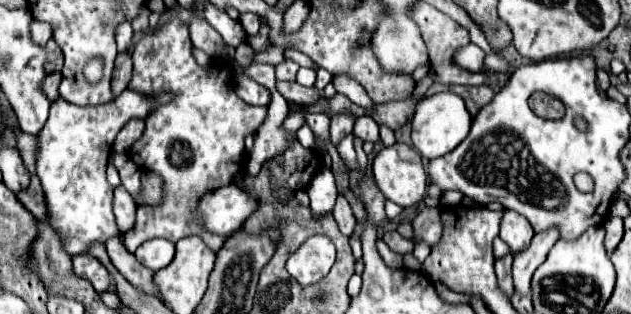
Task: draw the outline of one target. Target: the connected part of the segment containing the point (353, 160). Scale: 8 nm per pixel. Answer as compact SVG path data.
M347 135L347 137L337 145L337 151L339 151L341 159L349 165L351 171L359 171L357 157L355 157L355 149L353 149L353 135Z

